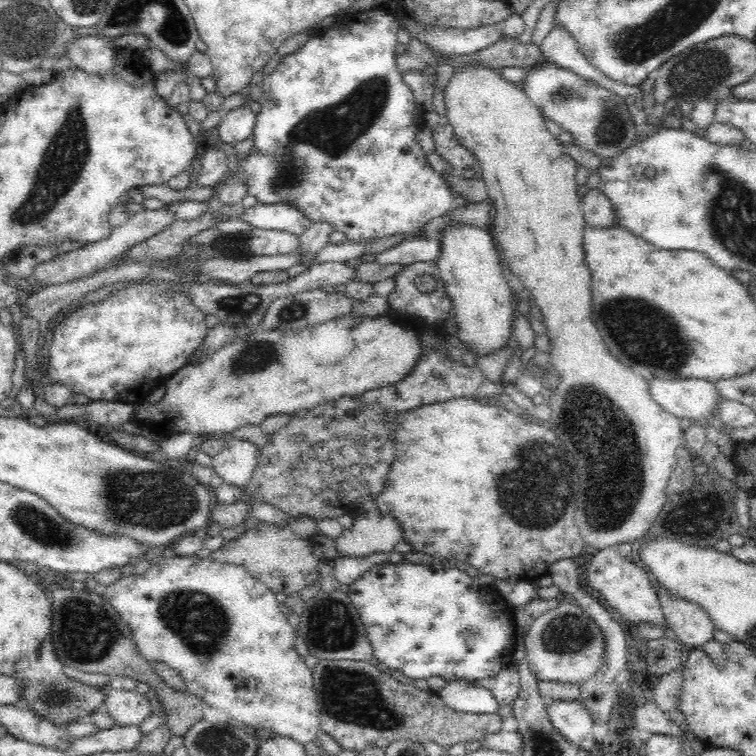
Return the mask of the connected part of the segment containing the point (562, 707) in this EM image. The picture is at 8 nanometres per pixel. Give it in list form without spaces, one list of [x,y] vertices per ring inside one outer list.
[[[560,700],[548,701],[547,711],[554,728],[556,728],[564,738],[567,738],[572,745],[578,747],[578,750],[585,750],[588,754],[598,750],[599,743],[596,742],[594,735],[592,735],[592,727],[595,722],[590,711],[584,708],[584,706],[579,703],[579,700],[568,702]]]

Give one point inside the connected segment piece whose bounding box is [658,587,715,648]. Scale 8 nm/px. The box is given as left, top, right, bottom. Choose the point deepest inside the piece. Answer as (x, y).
(690, 623)

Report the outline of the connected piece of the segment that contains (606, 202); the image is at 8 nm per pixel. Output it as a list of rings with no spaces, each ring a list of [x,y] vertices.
[[[599,188],[590,189],[581,197],[581,209],[585,224],[598,228],[608,228],[612,224],[616,225],[612,202],[606,195],[602,194]]]

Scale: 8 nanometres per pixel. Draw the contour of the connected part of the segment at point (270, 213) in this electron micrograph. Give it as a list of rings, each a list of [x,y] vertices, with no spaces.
[[[286,203],[256,204],[244,210],[237,217],[228,216],[224,219],[241,220],[252,227],[278,229],[299,237],[311,224],[294,205]]]

